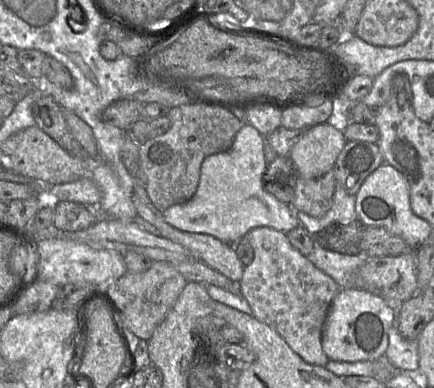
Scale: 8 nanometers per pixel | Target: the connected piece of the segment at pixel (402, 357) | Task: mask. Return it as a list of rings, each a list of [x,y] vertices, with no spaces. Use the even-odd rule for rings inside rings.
[[[383,298],[393,310],[394,319],[388,332],[388,348],[385,355],[390,363],[398,370],[418,371],[418,343],[403,338],[398,330],[398,316],[402,301]]]

